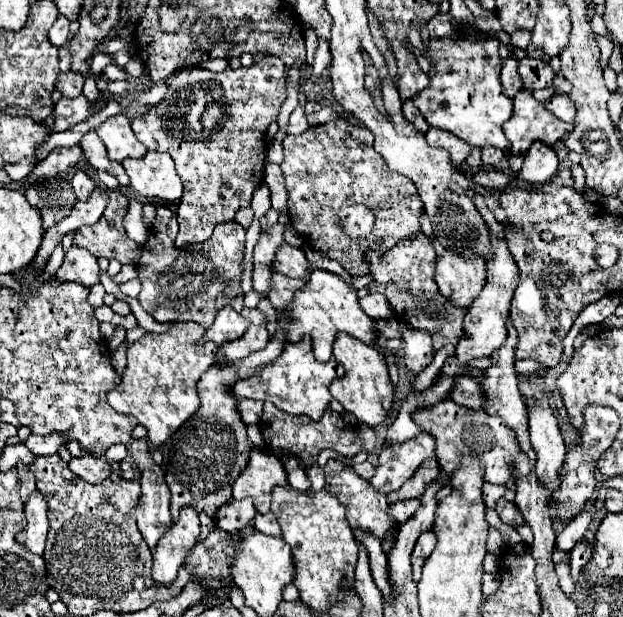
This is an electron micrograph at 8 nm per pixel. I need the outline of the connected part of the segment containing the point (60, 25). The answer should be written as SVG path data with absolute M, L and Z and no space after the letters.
M58 16L58 20L52 24L52 28L50 28L50 42L54 46L58 46L58 48L60 46L68 46L68 42L70 42L68 26L70 26L70 20L62 18L62 16Z

